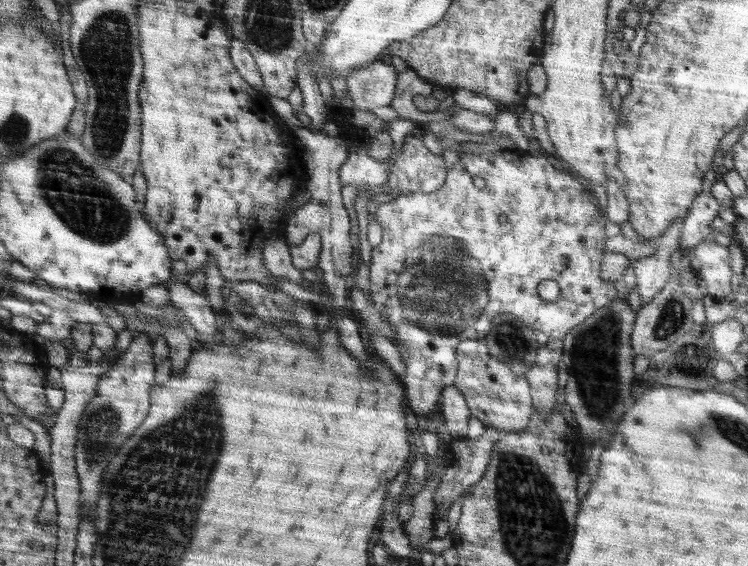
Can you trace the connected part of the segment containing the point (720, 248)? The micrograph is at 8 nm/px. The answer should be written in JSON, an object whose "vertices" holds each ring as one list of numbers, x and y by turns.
{"vertices":[[711,237,693,247,691,270,700,274,706,282,708,295,718,300,732,297,730,261,728,247,718,244]]}

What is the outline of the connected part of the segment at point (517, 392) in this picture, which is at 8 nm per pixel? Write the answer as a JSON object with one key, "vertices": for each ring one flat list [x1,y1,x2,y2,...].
{"vertices":[[466,340,457,348,457,376,453,385,466,399,471,417,484,422,486,428,495,427,502,436,525,430,533,417,532,388,523,374,514,374,512,368,496,360,484,340]]}

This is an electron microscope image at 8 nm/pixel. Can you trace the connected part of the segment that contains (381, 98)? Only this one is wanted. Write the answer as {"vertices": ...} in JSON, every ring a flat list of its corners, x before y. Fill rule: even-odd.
{"vertices":[[381,60,353,68,343,78,355,106,362,110,388,106,396,92,397,75,394,67]]}

